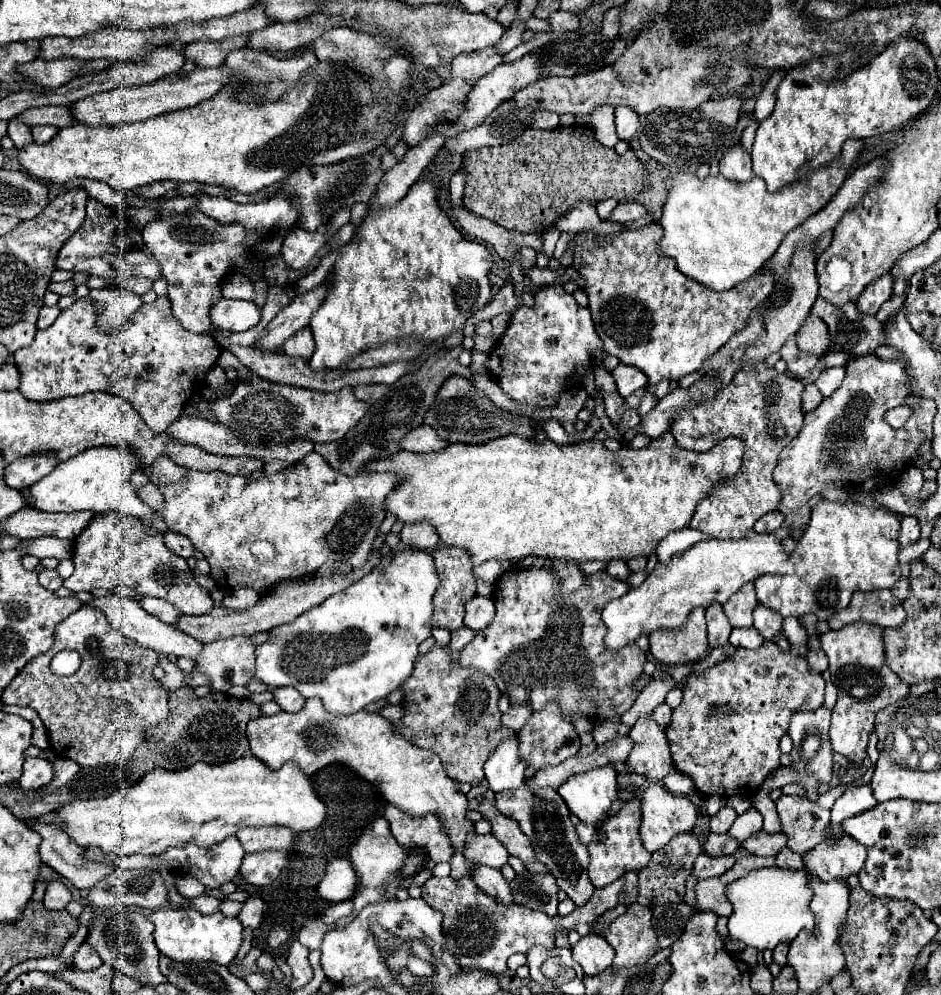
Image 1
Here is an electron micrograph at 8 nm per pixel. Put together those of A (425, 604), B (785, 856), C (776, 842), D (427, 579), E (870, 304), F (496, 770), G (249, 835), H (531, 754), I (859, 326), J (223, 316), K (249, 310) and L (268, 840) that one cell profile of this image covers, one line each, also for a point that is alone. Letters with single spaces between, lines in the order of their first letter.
A D
B
C
E
F
G L
H
I
J K

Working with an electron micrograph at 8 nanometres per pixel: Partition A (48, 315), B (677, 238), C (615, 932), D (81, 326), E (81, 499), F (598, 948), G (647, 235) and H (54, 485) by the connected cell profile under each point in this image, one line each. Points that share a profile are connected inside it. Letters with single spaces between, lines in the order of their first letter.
A
B
C
D
E H
F
G

